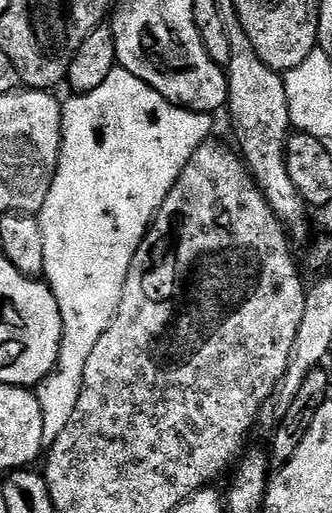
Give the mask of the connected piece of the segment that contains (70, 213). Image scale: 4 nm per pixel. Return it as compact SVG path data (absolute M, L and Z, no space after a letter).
M119 67L115 68L98 88L92 89L86 95L75 94L70 98L74 99L65 100L62 103L62 144L60 145L56 177L52 181L52 189L48 189L48 197L44 201L42 210L36 216L40 229L44 233L44 269L42 275L56 297L56 305L60 305L60 317L62 318L60 357L56 361L54 371L48 373L48 377L44 377L44 381L36 388L36 394L40 401L40 413L44 413L44 444L46 445L54 443L56 437L60 437L60 433L64 433L64 429L68 426L68 420L72 418L72 412L76 410L76 401L80 401L80 389L84 385L84 368L88 365L88 357L91 355L92 349L96 349L96 341L100 341L100 337L104 337L108 325L114 320L114 314L118 312L120 297L124 293L124 281L128 277L128 269L132 265L132 257L136 253L136 249L140 249L140 245L150 228L150 222L154 220L154 215L160 209L160 205L164 205L168 193L172 193L172 185L176 185L184 165L188 165L192 153L196 153L196 149L211 138L210 130L214 127L215 119L213 114L189 111L183 107L177 107L175 103L169 103L163 95L156 93L156 89L152 89L145 81Z

